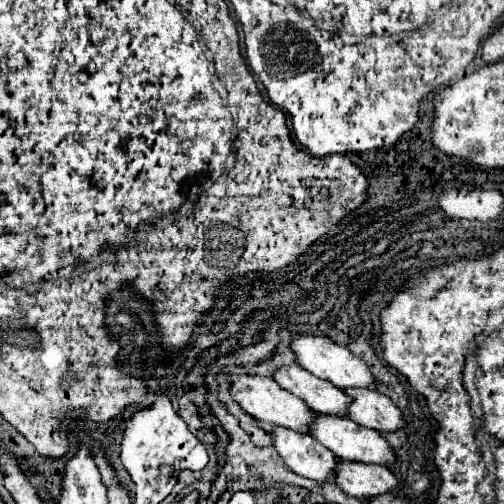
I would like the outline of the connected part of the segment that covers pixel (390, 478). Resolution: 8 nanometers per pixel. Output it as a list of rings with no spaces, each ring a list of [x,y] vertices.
[[[337,459],[333,481],[347,495],[353,495],[359,499],[381,495],[397,487],[397,479],[387,467],[375,465],[375,463],[343,461],[343,459]]]

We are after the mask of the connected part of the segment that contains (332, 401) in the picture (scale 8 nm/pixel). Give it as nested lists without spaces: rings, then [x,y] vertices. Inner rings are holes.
[[[283,365],[275,369],[273,379],[299,399],[303,399],[313,411],[317,413],[333,413],[333,415],[347,415],[349,397],[343,395],[341,389],[337,389],[333,383],[323,381],[309,371],[305,371],[301,365]]]

